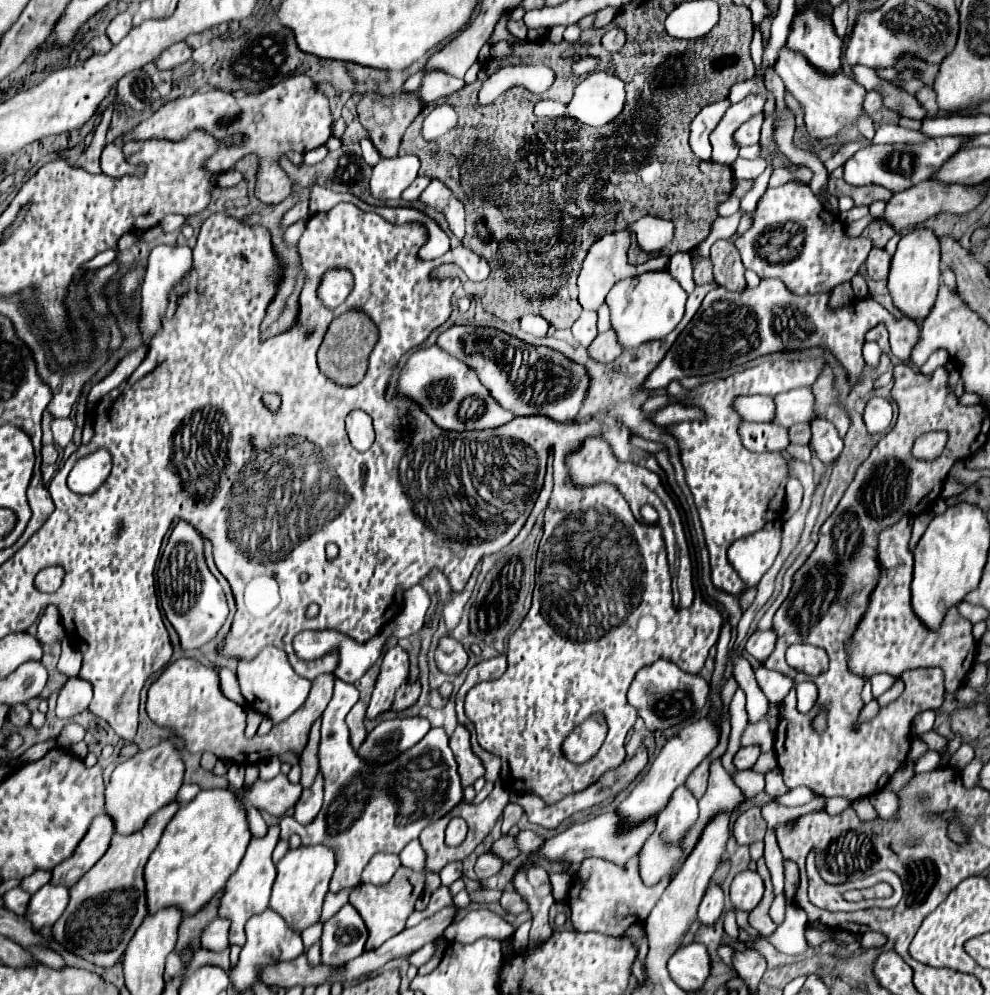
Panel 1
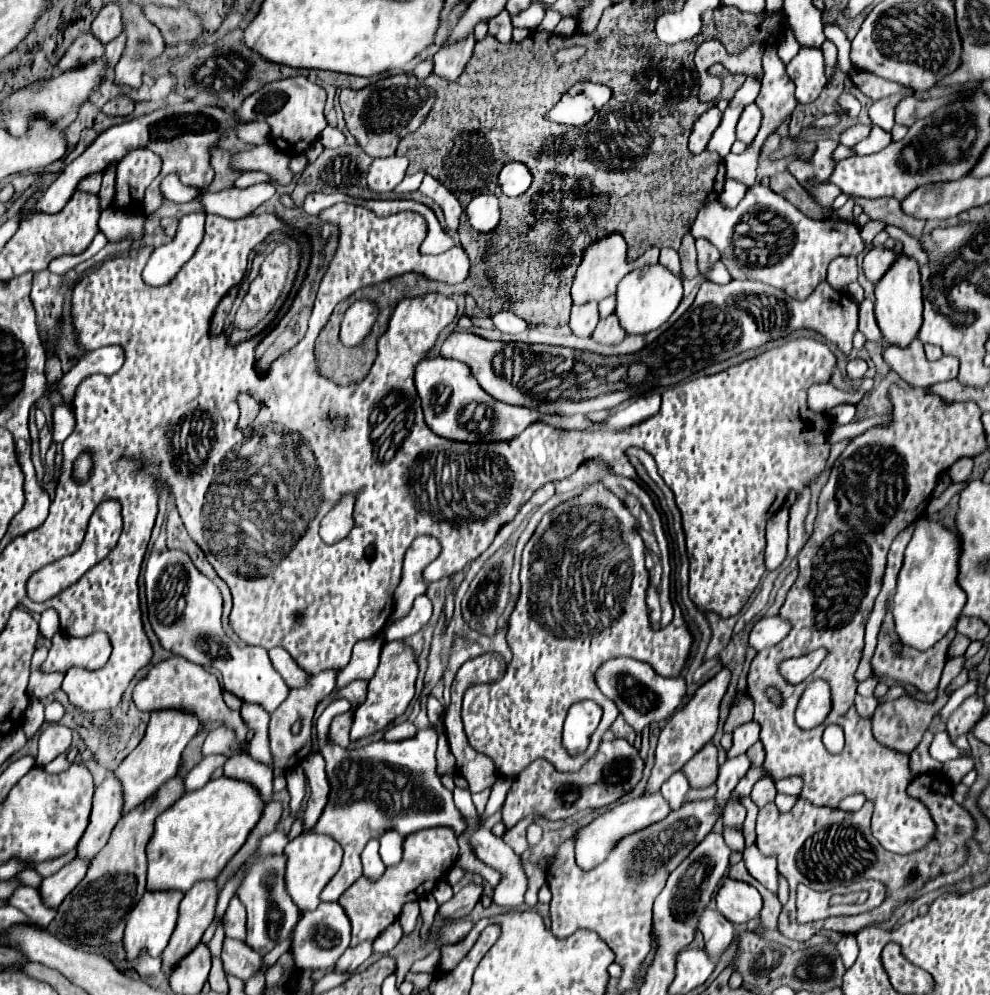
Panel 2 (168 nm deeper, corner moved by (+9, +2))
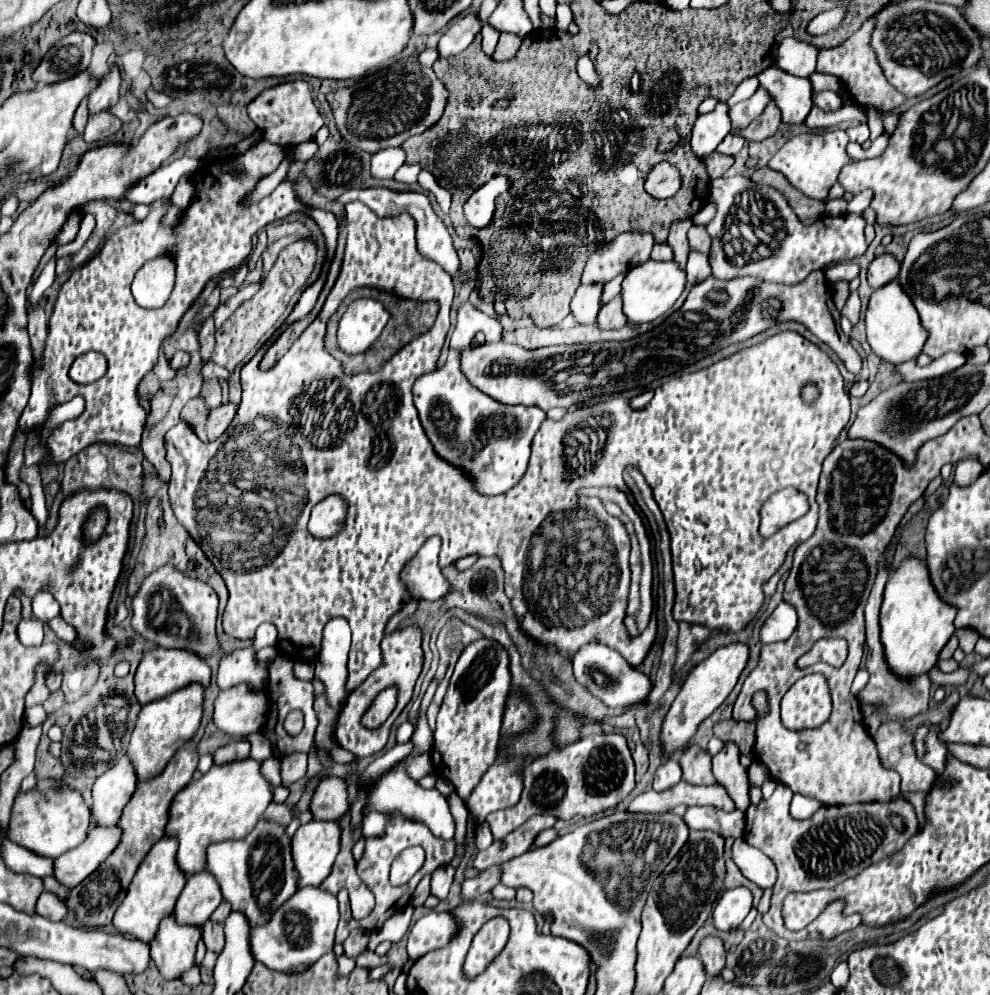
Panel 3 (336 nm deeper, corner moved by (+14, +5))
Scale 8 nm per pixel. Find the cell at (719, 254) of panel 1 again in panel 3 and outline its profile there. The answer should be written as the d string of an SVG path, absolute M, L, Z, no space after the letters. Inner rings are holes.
M692 226L688 230L688 240L690 240L690 248L696 250L696 252L702 252L702 254L708 254L710 252L710 236L708 232L704 230L704 226Z

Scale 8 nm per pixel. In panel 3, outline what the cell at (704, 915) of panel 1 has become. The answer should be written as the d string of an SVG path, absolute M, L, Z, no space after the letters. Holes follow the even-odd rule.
M704 936L698 948L698 956L706 968L708 976L716 976L722 972L726 962L726 950L720 936Z

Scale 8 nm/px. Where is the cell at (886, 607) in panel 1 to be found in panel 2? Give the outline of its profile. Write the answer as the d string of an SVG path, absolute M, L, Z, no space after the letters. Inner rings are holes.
M887 613L883 625L881 625L881 631L879 631L879 643L877 643L877 649L875 649L875 655L871 659L871 667L873 667L873 673L875 675L881 675L881 677L887 677L887 679L895 679L899 683L911 683L915 685L919 691L923 693L931 693L937 689L939 685L939 677L941 677L941 671L943 671L943 665L947 661L947 649L949 649L949 641L955 637L955 629L951 629L947 633L947 637L943 641L939 641L937 645L933 645L933 649L929 651L917 651L917 649L909 649L905 645L901 645L897 641L897 635L893 631L893 615ZM885 629L889 629L889 637L895 637L893 639L893 645L897 645L897 649L903 651L901 657L897 657L897 653L889 653L889 641L885 641Z

